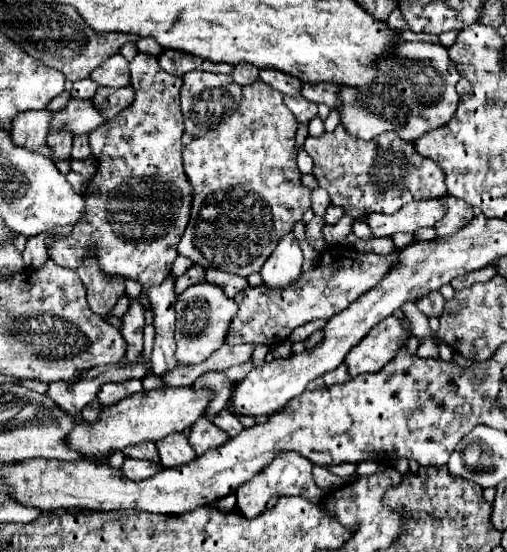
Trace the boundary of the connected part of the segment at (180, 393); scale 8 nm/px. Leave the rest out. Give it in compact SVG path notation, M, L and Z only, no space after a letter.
M192 386L184 388L158 388L150 392L138 392L130 398L120 400L114 406L106 406L100 412L100 420L96 424L80 424L68 434L68 444L82 452L86 458L96 456L110 456L114 450L122 450L128 444L138 442L156 442L160 438L166 438L172 432L186 432L192 428L194 420L206 416L206 408L210 406L210 398L214 398L214 392L208 388L196 390Z

